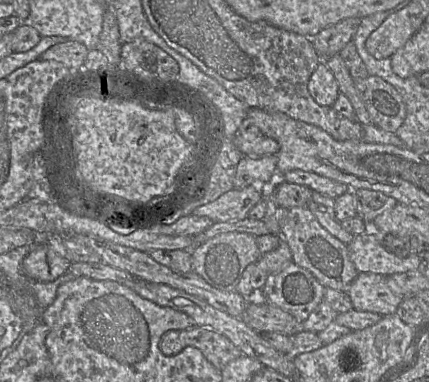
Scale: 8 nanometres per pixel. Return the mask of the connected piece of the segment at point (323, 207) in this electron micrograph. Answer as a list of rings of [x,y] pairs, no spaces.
[[[312,192],[308,209],[316,217],[320,225],[336,239],[345,245],[348,245],[353,240],[354,235],[344,230],[335,217],[334,199]]]

